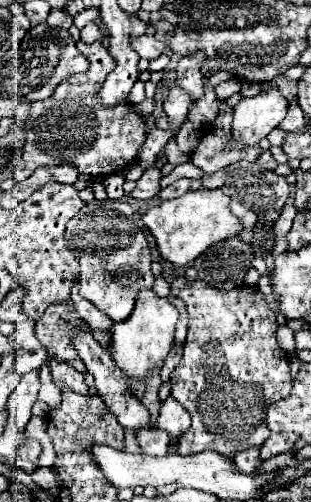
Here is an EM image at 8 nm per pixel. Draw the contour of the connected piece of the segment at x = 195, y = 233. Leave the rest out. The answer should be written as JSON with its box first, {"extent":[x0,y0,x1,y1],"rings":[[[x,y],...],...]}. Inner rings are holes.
{"extent":[142,189,244,267],"rings":[[[210,189],[188,191],[182,197],[162,201],[160,205],[148,209],[142,219],[150,233],[156,237],[162,259],[178,267],[188,267],[210,245],[236,237],[244,229],[242,221],[230,211],[230,197],[224,195],[222,191]]]}

